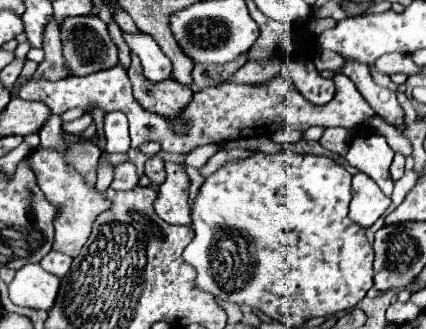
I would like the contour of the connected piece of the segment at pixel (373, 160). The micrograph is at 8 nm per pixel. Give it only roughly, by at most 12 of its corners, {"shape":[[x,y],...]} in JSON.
{"shape":[[361,124],[345,160],[391,196],[395,152],[385,136]]}

